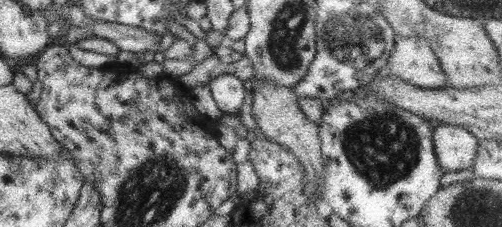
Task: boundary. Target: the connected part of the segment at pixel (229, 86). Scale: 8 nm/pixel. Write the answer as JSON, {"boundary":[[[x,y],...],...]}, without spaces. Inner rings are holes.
{"boundary":[[[232,73],[221,74],[208,82],[217,107],[223,114],[239,114],[245,100],[245,84]]]}

